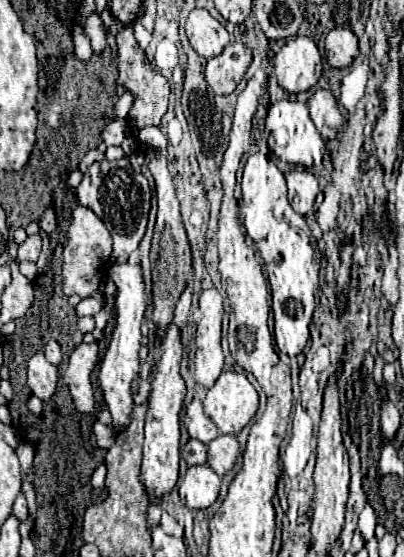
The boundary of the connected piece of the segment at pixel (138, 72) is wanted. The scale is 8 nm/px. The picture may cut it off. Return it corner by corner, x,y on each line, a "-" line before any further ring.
126,25
118,31
116,43
118,43
118,85
134,95
134,105
128,113
130,129
140,131
146,125
160,125
160,119
168,109
168,93
170,93
168,81
146,59
144,51
140,49
132,33
132,25

